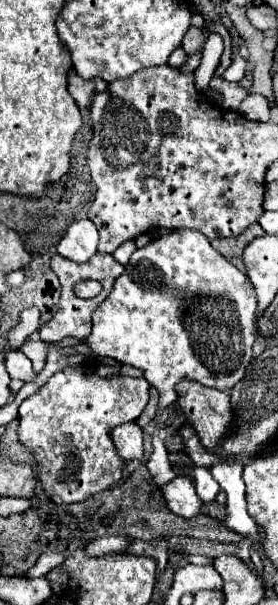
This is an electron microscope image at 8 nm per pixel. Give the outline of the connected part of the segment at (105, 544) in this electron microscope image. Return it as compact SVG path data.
M105 535L89 542L85 546L86 553L89 556L98 557L110 552L120 552L129 545L129 537L119 535Z

